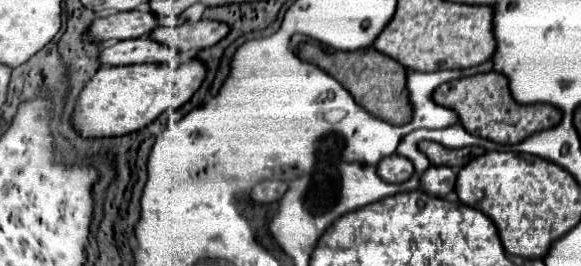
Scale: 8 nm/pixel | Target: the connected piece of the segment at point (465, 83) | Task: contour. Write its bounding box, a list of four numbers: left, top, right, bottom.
[433,72,561,144]

